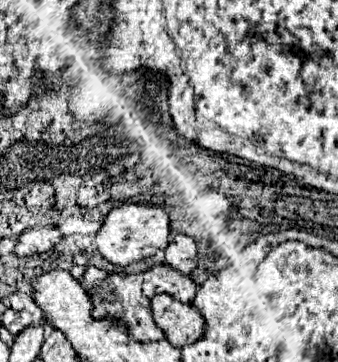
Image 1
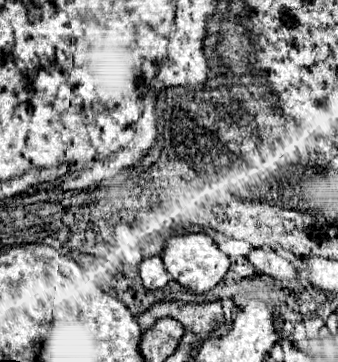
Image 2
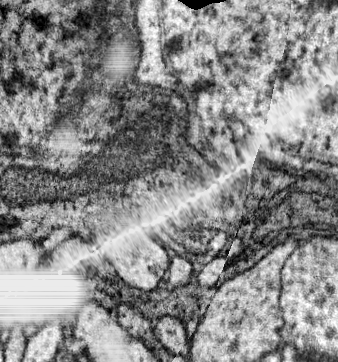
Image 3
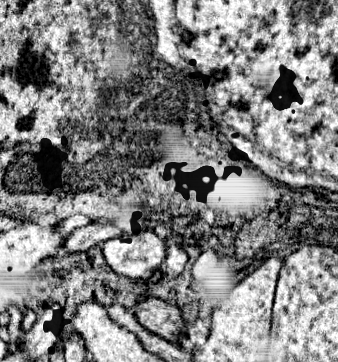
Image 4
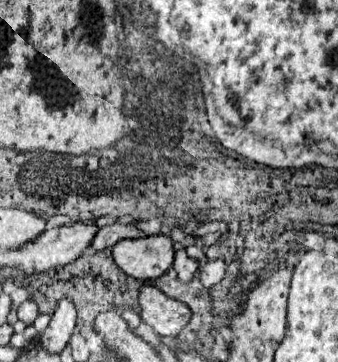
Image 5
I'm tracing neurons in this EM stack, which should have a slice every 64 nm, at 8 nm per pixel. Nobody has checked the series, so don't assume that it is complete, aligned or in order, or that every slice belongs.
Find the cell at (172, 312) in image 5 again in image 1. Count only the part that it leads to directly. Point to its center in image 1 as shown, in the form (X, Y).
(181, 323)

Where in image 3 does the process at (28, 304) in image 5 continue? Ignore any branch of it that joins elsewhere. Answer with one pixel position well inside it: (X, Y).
(14, 350)

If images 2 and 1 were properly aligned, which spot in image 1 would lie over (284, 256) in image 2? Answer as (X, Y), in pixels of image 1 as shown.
(38, 227)

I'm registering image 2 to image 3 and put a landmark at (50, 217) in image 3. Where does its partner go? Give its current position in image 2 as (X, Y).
(272, 223)

